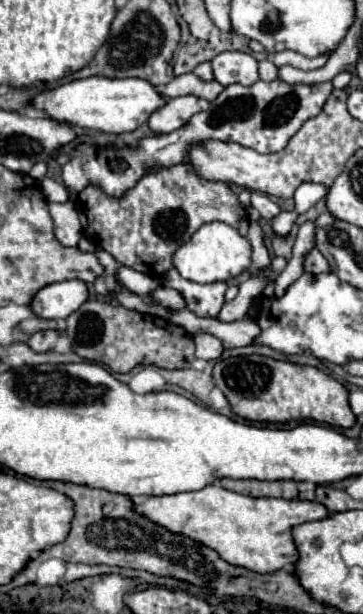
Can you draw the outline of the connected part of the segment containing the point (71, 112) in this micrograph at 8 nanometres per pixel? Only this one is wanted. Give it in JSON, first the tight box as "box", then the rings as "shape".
{"box":[30,77,166,133],"shape":[[[88,77],[70,81],[66,85],[46,89],[38,93],[30,105],[36,111],[46,113],[50,119],[68,123],[72,127],[82,129],[94,129],[104,133],[128,133],[134,131],[138,125],[148,121],[148,117],[164,105],[166,99],[162,99],[154,87],[144,79],[108,79],[108,77]]]}

